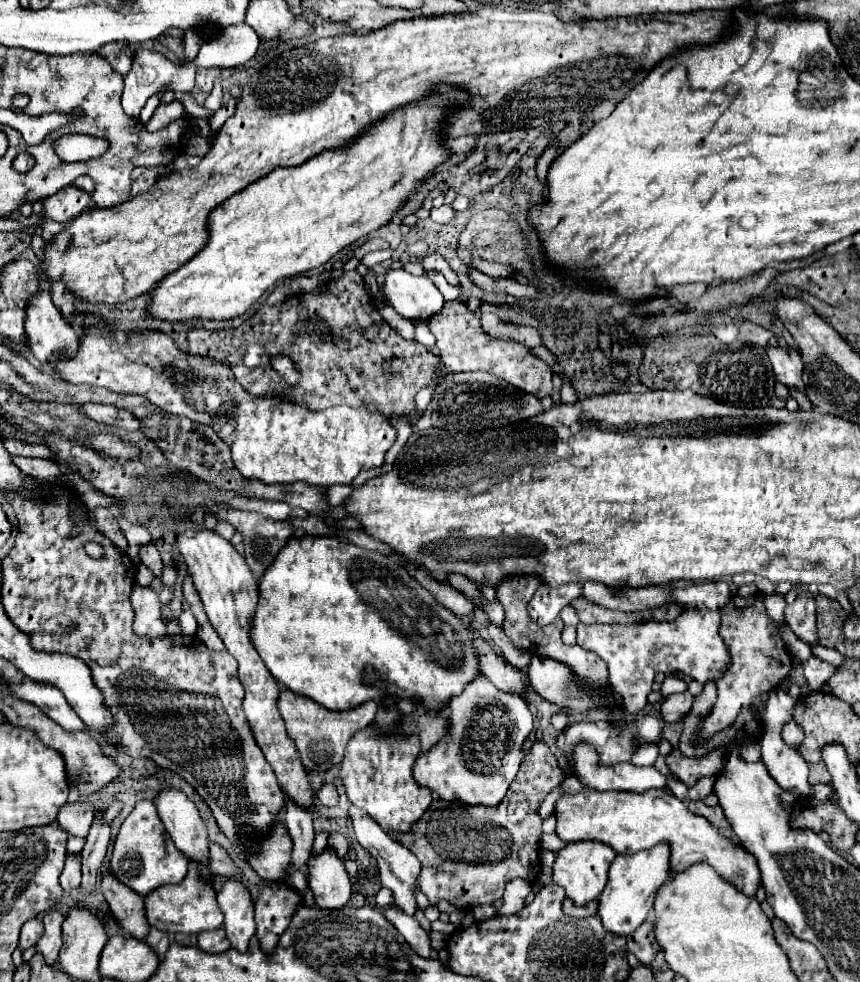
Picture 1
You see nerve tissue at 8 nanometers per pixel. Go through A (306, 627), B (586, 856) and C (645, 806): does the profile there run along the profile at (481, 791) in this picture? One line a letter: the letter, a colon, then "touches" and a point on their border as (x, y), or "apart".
A: touches (457, 695)
B: apart
C: apart

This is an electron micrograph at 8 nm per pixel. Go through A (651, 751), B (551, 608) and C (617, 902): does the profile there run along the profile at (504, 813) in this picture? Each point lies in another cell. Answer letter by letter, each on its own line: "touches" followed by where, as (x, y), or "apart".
A: apart
B: apart
C: apart

